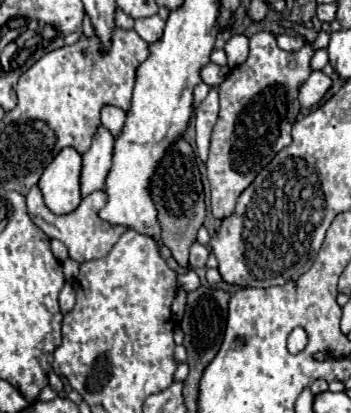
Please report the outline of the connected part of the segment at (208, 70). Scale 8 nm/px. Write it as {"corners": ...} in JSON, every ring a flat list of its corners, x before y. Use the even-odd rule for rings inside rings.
{"corners":[[208,62,202,70,200,70,200,78,204,84,208,86,220,86,220,82,224,82,224,78,230,74,228,66,218,66,214,62]]}

